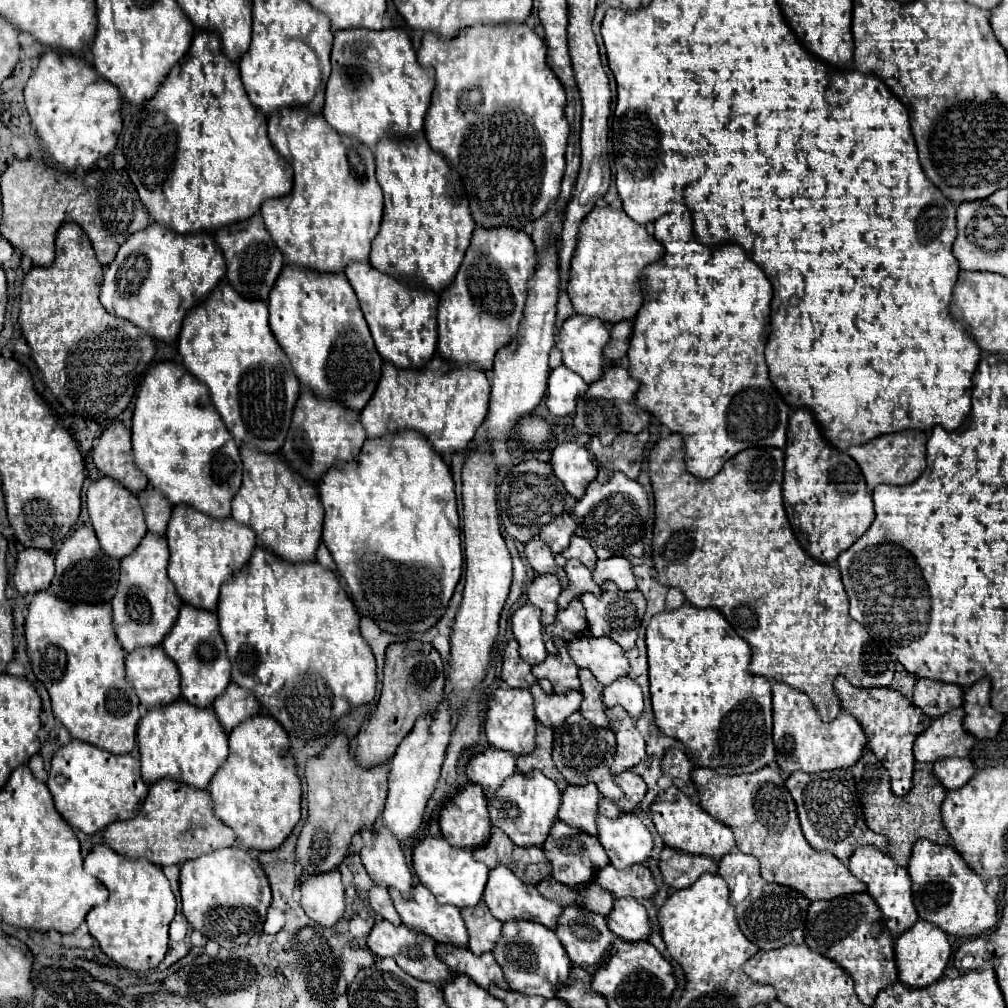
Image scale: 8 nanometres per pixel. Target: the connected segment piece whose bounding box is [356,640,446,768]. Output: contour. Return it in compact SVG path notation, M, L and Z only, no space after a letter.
M406 640L398 644L390 644L386 648L386 664L384 664L384 680L382 694L376 708L366 716L358 736L356 736L356 760L364 766L376 766L388 762L402 738L414 728L418 716L432 712L444 692L444 662L438 650L430 642Z

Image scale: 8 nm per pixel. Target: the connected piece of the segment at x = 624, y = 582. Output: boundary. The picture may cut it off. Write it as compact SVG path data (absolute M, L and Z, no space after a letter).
M614 556L614 558L608 558L608 560L598 560L596 568L592 572L592 578L594 578L596 584L604 584L606 580L612 580L624 592L636 588L632 564L626 558L620 558L620 556Z

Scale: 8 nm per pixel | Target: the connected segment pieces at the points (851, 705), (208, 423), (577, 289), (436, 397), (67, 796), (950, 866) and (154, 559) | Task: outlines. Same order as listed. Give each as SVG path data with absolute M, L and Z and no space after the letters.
M838 676L834 680L834 692L838 694L840 706L844 712L854 716L864 734L866 734L866 748L876 754L876 758L888 768L890 772L890 786L896 796L906 796L912 786L912 772L914 772L914 754L912 746L918 734L922 734L930 726L930 718L922 716L922 710L912 706L912 702L900 694L898 690L890 688L854 688L848 684L844 676Z
M166 360L148 370L132 416L132 448L136 466L148 476L150 486L160 490L172 504L188 504L212 518L230 516L230 502L242 482L240 450L234 438L228 434L226 424L218 416L206 384L198 382L182 364Z
M594 208L580 224L578 248L572 256L568 278L568 296L576 314L596 316L606 324L630 320L642 306L638 276L642 270L664 256L662 244L652 238L644 226L638 226L624 210Z
M434 356L426 368L418 372L402 372L394 364L382 366L382 380L370 404L362 410L362 424L368 436L382 436L386 432L416 430L428 436L434 450L452 454L464 450L474 438L474 432L484 422L490 400L490 380L478 368L454 368L450 360Z
M70 740L62 746L48 772L48 788L54 796L56 810L76 830L96 834L116 820L130 820L146 800L148 784L140 776L140 760L132 754L112 754L82 740Z
M918 840L908 864L912 880L912 900L918 918L938 926L952 936L980 936L998 922L996 902L986 894L980 876L970 872L962 856L952 846L938 846L930 840Z
M146 532L142 544L130 556L120 560L120 580L118 592L112 598L112 610L114 628L126 652L132 652L138 646L162 644L178 618L182 602L178 600L178 592L174 592L174 584L170 584L170 578L166 576L166 564L166 536L150 536L150 532Z

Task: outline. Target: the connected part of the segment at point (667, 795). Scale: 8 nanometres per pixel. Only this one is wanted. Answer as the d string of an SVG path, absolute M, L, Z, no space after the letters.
M676 786L668 788L656 798L656 802L650 806L650 816L664 844L670 848L678 848L680 852L690 852L694 856L714 856L714 860L720 860L736 846L732 830L706 814L698 804L692 804L690 798Z

